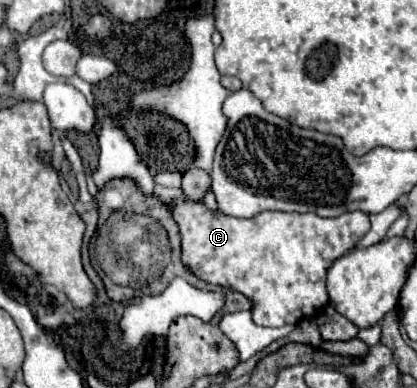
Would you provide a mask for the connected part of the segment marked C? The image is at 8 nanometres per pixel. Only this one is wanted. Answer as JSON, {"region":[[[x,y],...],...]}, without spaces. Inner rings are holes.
{"region":[[[178,201],[172,215],[182,235],[182,263],[202,281],[230,287],[254,301],[252,313],[256,325],[286,325],[302,317],[314,317],[328,305],[326,273],[330,265],[352,251],[356,243],[370,231],[370,219],[364,211],[344,213],[336,219],[320,219],[318,215],[264,211],[252,219],[228,217],[220,211],[212,213],[204,203]]]}

